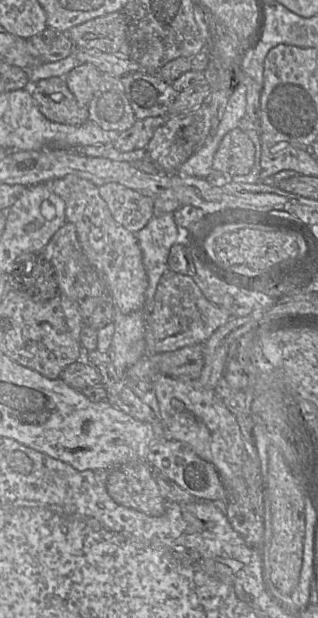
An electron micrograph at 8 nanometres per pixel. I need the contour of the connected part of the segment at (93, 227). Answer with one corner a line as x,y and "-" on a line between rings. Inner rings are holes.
67,175
44,184
65,202
66,221
75,225
79,243
89,262
102,277
116,305
116,313
141,311
145,304
148,278
136,234
115,221
99,193
99,187
91,181

